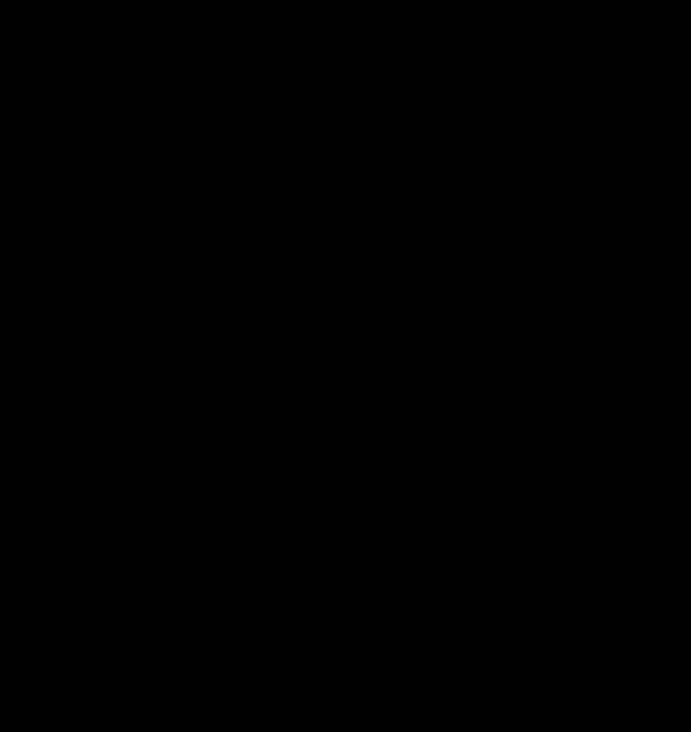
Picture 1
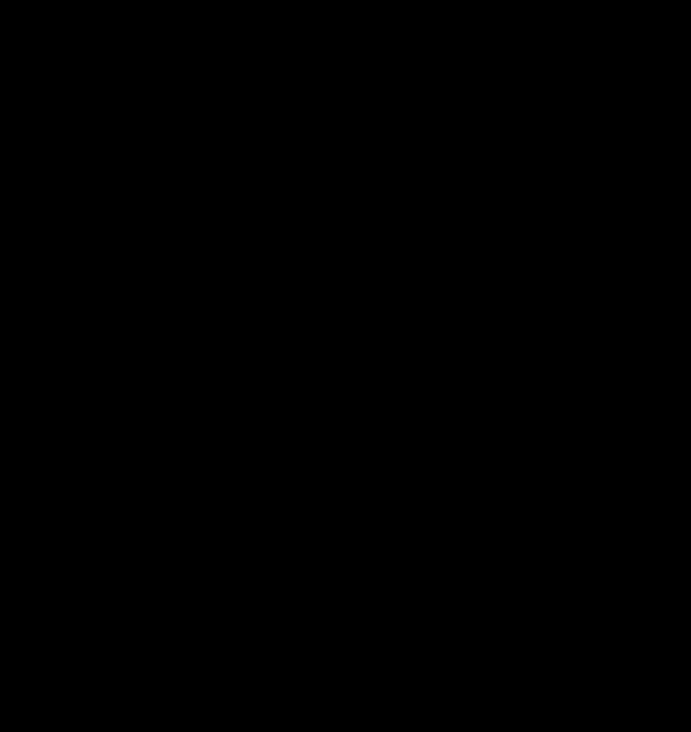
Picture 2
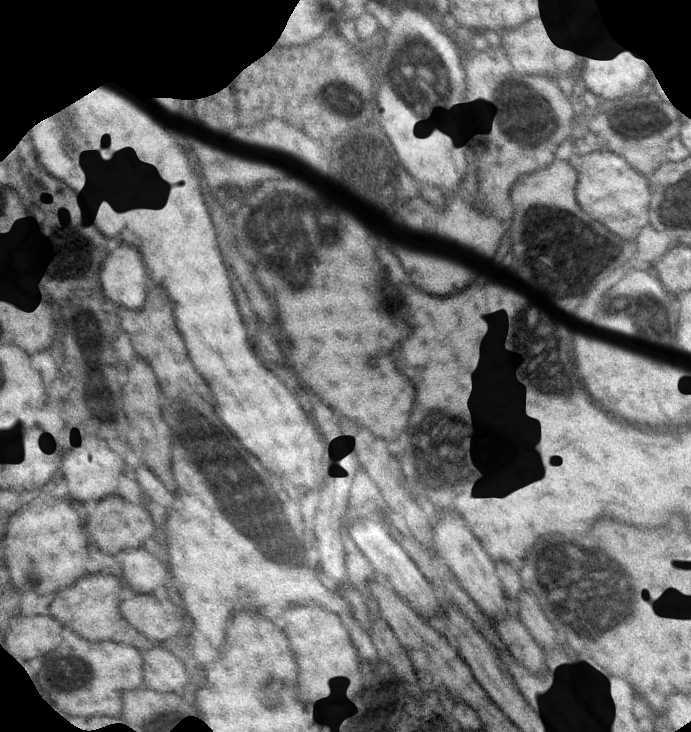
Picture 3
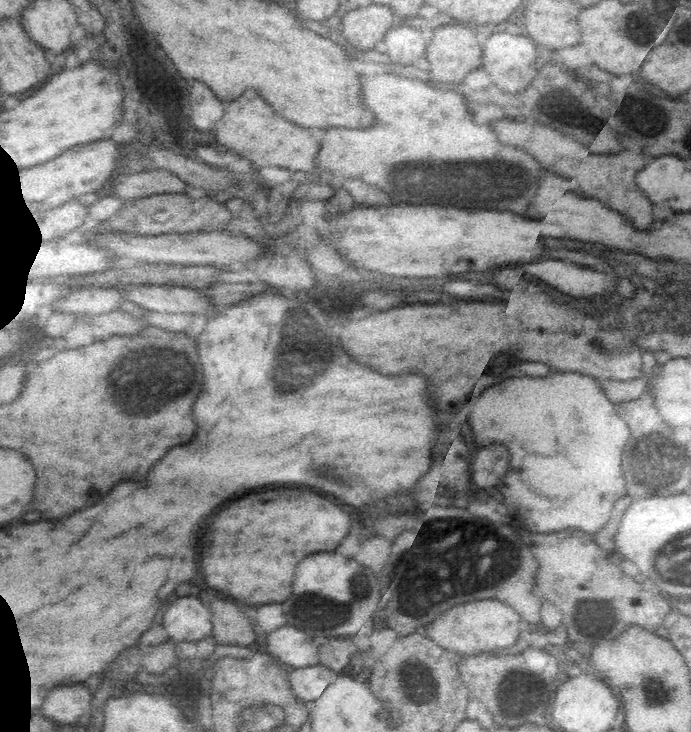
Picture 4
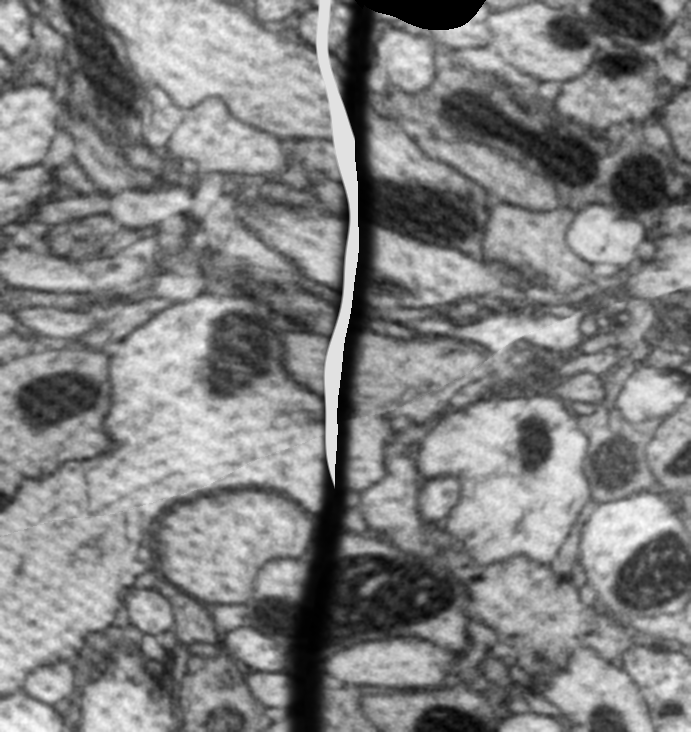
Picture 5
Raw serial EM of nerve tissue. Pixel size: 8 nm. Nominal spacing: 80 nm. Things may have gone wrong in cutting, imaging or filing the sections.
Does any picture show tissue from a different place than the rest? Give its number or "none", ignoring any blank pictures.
none

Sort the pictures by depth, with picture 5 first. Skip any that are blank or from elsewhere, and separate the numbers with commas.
5, 4, 3

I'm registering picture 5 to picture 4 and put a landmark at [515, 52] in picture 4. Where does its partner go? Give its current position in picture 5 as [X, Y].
[414, 54]

